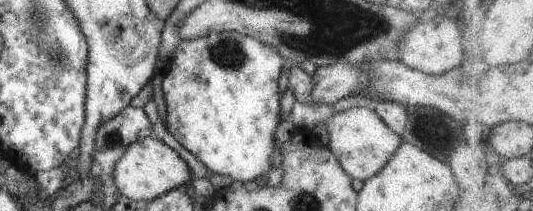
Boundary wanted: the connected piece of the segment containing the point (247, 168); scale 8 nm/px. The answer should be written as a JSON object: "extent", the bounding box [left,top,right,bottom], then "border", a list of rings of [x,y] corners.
{"extent":[161,31,283,181],"border":[[[231,31],[210,32],[203,36],[198,36],[189,40],[182,40],[173,49],[173,54],[165,61],[165,70],[161,83],[163,100],[165,101],[165,110],[161,112],[165,128],[170,135],[189,151],[209,170],[212,174],[228,175],[233,181],[254,181],[260,177],[266,177],[266,173],[270,171],[271,165],[269,157],[274,151],[274,129],[280,121],[280,107],[278,99],[281,95],[278,93],[278,75],[283,64],[283,57],[272,47],[264,42],[258,41],[256,38],[245,36],[244,34]]]}

